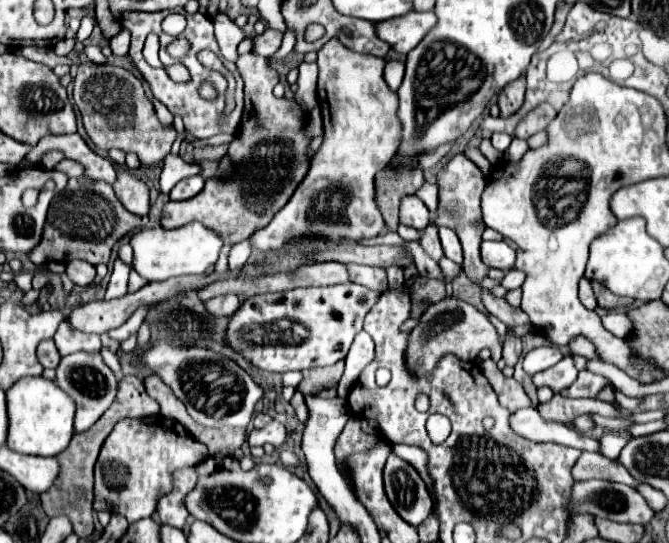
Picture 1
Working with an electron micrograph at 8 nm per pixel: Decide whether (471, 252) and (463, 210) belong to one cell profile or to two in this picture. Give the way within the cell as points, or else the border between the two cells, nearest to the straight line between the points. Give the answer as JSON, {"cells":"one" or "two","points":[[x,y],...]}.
{"cells":"one","points":[[469,231]]}

